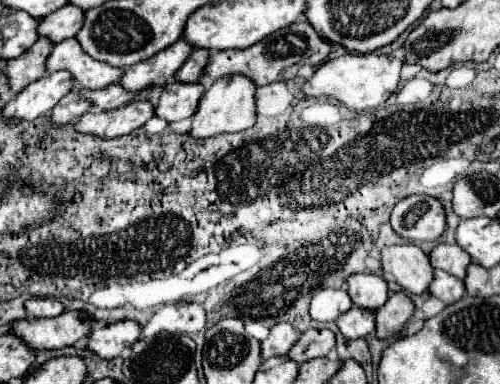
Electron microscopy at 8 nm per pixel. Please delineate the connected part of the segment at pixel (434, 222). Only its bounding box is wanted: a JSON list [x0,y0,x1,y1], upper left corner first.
[390,195,446,241]

